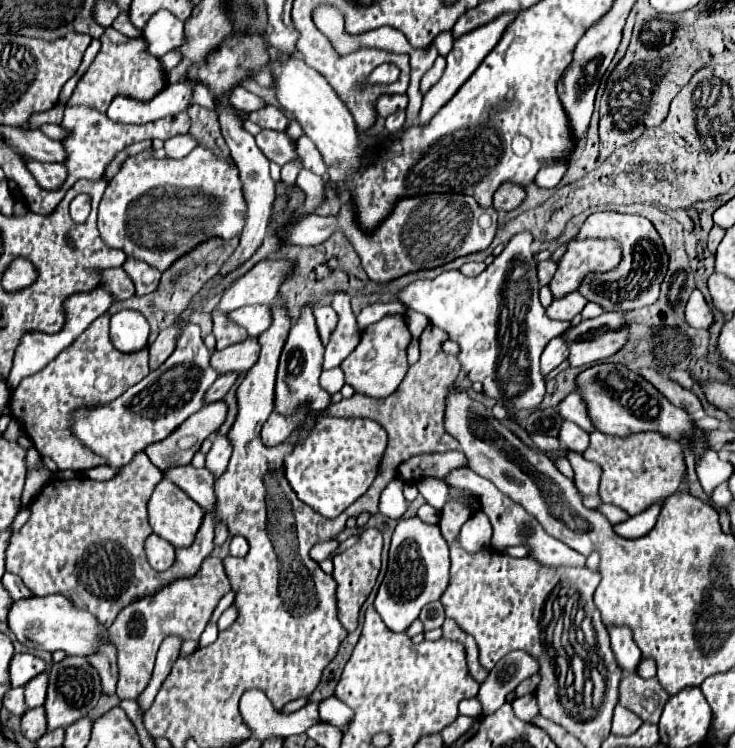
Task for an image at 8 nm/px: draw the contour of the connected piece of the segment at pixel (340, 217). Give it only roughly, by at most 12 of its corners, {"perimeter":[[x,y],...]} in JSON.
{"perimeter":[[468,195],[402,197],[372,231],[352,197],[286,243],[342,231],[372,281],[484,251],[498,213]]}

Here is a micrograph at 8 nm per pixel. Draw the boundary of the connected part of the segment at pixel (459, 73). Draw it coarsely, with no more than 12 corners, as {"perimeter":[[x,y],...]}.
{"perimeter":[[518,13],[454,41],[442,79],[424,95],[424,125],[468,81]]}

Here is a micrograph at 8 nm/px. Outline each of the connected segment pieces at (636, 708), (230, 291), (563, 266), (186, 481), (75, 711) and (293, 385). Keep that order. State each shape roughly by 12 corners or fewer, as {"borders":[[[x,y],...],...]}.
{"borders":[[[658,679],[620,681],[620,705],[658,723],[668,693]],[[264,259],[236,279],[218,311],[278,297],[290,261]],[[572,241],[550,281],[554,297],[620,263],[616,241]],[[192,465],[168,469],[178,485],[201,508],[216,501],[214,477]],[[84,657],[54,663],[48,731],[92,711],[100,677]],[[312,307],[300,309],[280,355],[276,411],[328,407],[324,345]]]}

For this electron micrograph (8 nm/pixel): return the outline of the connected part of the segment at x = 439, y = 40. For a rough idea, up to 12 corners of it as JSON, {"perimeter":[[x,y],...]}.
{"perimeter":[[450,31],[438,33],[434,47],[440,55],[452,49],[454,41]]}

